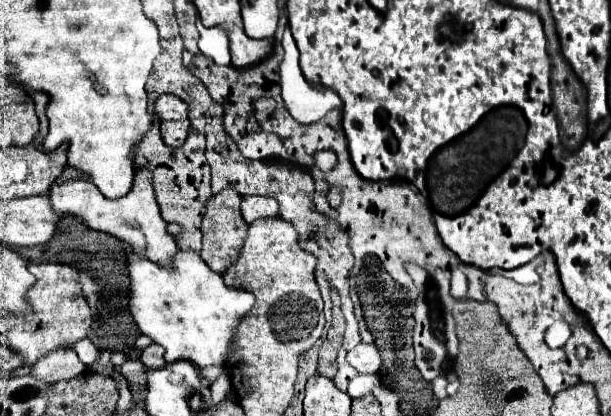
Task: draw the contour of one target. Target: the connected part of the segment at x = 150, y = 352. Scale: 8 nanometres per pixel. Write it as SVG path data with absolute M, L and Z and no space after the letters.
M152 343L150 347L146 347L142 351L142 363L146 363L148 369L162 369L166 365L166 359L164 359L164 349L156 343Z

